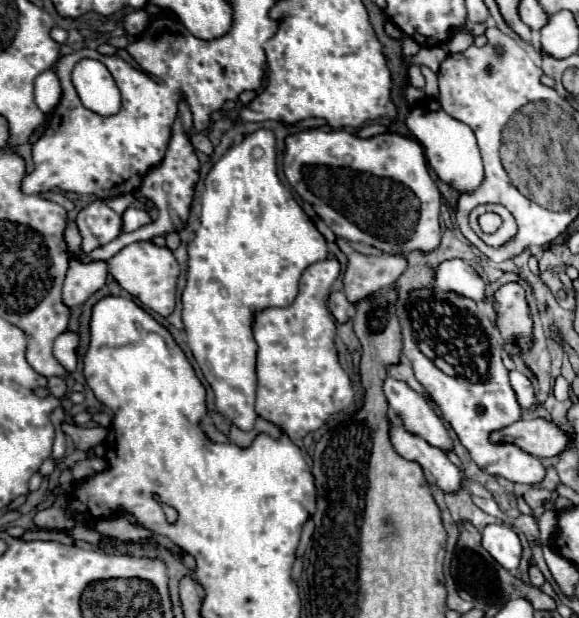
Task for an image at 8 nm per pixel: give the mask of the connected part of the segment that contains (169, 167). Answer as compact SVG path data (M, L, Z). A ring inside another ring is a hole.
M180 101L178 105L178 115L176 115L176 121L174 121L174 127L172 127L172 137L170 137L170 143L168 143L168 149L166 149L166 155L164 155L164 161L152 171L148 173L140 187L138 187L138 193L142 193L148 201L152 201L156 207L158 207L158 219L146 227L140 227L138 231L132 231L132 233L122 233L120 237L116 237L112 243L108 243L106 247L100 247L100 249L94 249L92 253L88 253L86 257L80 255L76 257L78 261L82 263L92 263L92 261L108 261L110 257L114 257L118 251L122 251L126 245L134 243L134 241L150 241L158 235L168 235L172 231L182 231L188 223L188 215L190 215L190 203L192 203L192 195L194 195L194 185L198 181L198 169L200 169L200 163L196 159L196 153L194 153L194 147L188 139L188 133L192 129L192 113L188 109L188 103L186 101Z

